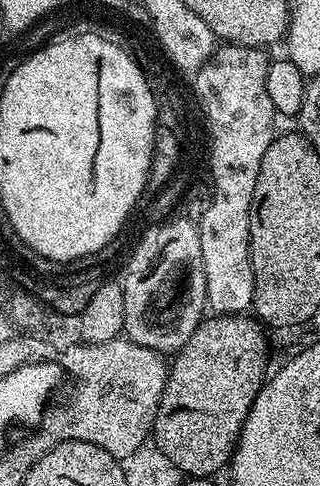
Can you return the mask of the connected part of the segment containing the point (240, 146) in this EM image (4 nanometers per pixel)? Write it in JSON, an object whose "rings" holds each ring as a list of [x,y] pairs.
{"rings":[[[233,43],[217,46],[219,58],[200,75],[200,96],[204,98],[204,108],[211,116],[215,158],[208,164],[212,173],[212,200],[208,208],[198,218],[200,240],[202,241],[202,265],[206,273],[206,303],[215,314],[238,315],[247,312],[254,297],[254,273],[250,257],[250,205],[254,197],[254,181],[262,165],[262,153],[270,149],[277,134],[278,116],[270,93],[266,93],[266,73],[270,62],[269,56],[258,47],[239,47]]]}

